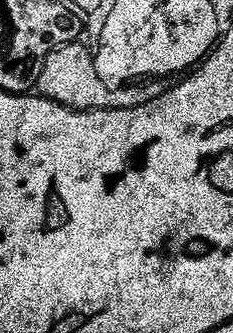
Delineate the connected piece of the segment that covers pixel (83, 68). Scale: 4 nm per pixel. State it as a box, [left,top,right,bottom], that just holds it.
[36,43,163,109]

